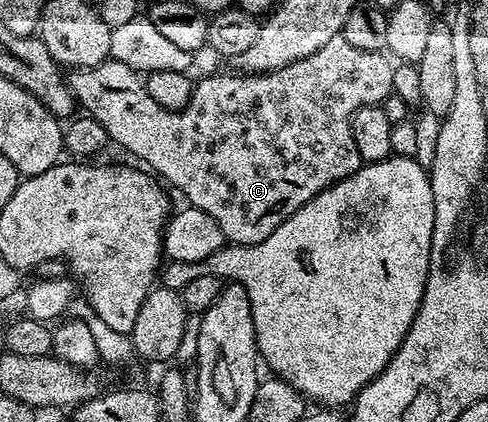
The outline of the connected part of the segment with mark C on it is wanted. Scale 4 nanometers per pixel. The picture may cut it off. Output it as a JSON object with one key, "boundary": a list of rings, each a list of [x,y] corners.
{"boundary":[[[338,34],[326,41],[318,53],[310,53],[310,57],[302,57],[302,61],[294,61],[294,65],[286,65],[269,75],[231,73],[210,75],[201,83],[199,80],[193,86],[190,101],[180,111],[162,109],[150,97],[141,76],[114,58],[94,67],[73,70],[66,80],[75,102],[87,110],[89,118],[98,120],[113,144],[137,155],[141,164],[149,163],[144,165],[169,188],[177,187],[191,206],[210,213],[229,244],[252,247],[266,241],[306,201],[360,170],[352,118],[358,109],[383,104],[392,94],[393,66],[387,54],[354,49],[343,34]]]}

